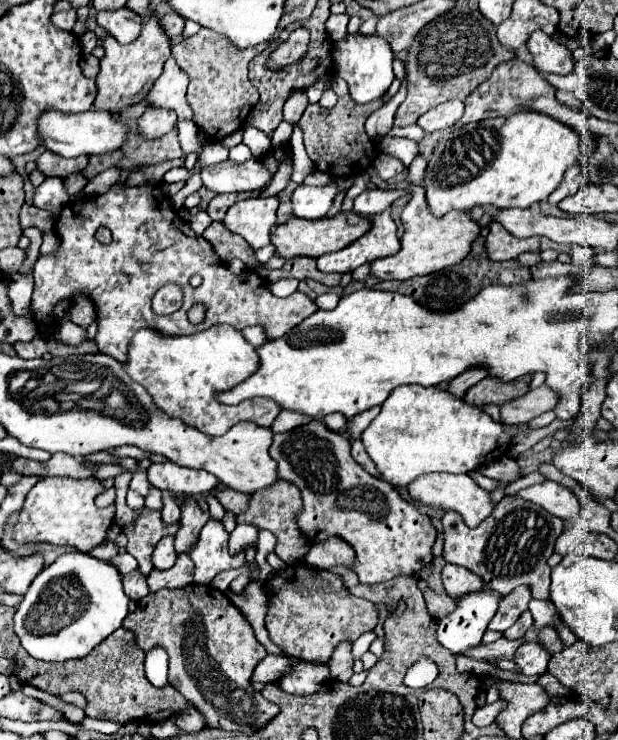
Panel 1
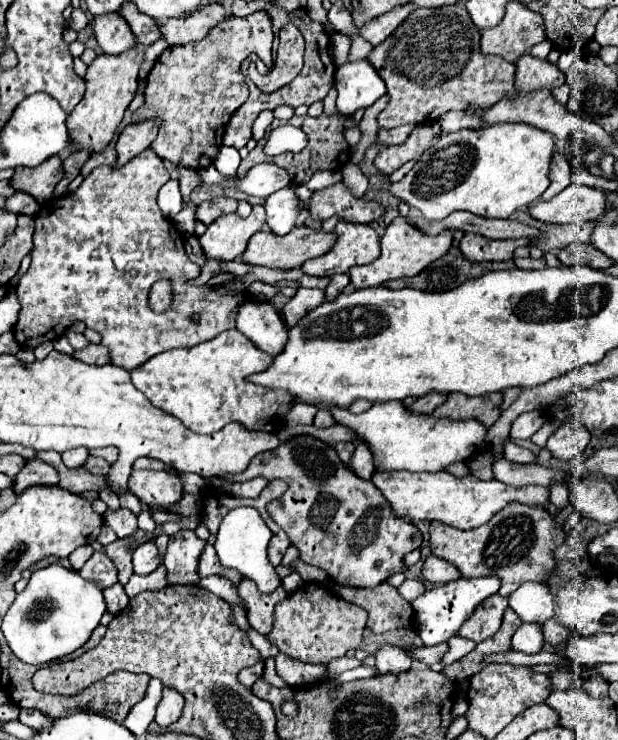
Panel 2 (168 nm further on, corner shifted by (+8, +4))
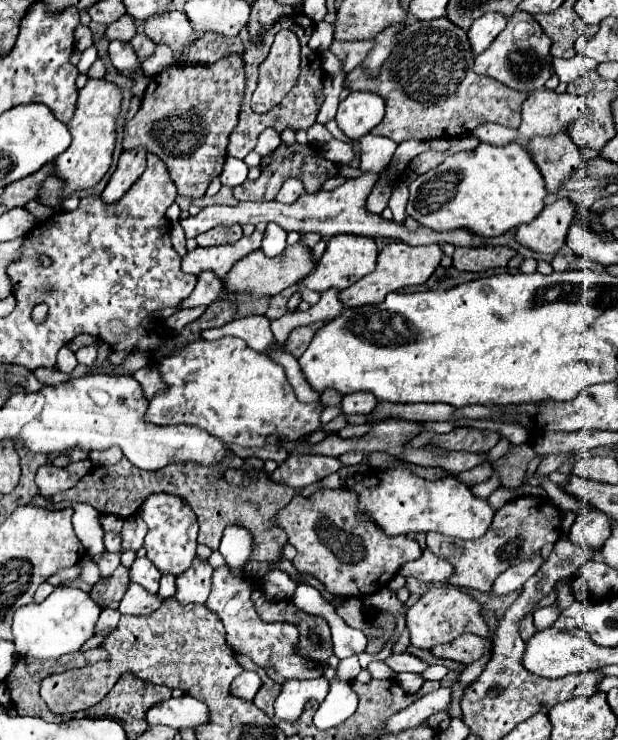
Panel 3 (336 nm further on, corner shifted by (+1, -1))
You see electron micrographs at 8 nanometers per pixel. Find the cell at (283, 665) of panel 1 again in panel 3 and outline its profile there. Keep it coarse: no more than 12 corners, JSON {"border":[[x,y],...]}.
{"border":[[243,671],[231,683],[231,695],[251,701],[261,679]]}

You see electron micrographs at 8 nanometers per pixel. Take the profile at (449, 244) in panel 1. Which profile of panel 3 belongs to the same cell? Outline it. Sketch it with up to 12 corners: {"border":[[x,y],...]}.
{"border":[[387,243],[373,273],[339,293],[345,307],[375,305],[421,285],[439,267],[439,245]]}

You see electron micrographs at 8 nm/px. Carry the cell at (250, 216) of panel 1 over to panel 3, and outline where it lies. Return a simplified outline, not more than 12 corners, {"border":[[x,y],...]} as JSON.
{"border":[[267,223],[235,245],[199,249],[181,259],[183,273],[223,279],[235,261],[259,249]]}

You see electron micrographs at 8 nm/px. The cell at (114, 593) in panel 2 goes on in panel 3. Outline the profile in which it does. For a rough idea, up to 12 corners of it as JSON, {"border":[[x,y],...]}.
{"border":[[103,609],[95,635],[107,637],[117,627],[117,609]]}

